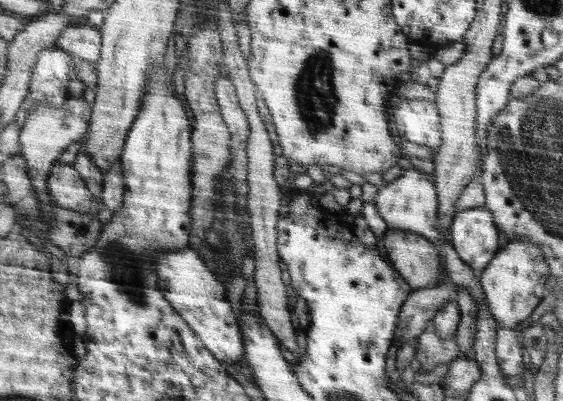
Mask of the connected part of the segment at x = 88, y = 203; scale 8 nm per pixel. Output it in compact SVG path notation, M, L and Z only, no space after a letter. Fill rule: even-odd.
M55 164L50 177L50 193L57 205L80 214L97 216L100 207L82 174L73 164Z

